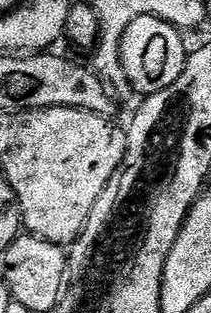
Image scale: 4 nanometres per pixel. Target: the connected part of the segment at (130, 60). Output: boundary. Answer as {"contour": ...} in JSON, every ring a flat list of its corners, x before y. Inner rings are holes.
{"contour":[[136,17,136,21,132,21,132,25,128,25,120,45,120,57,131,88,135,92,138,90,139,96,155,95,160,93,160,89,168,89,168,85,172,85,176,81,176,77,180,77,180,73,184,73,188,46,186,47,185,41,182,40,182,35,183,32,179,28,156,17]]}

